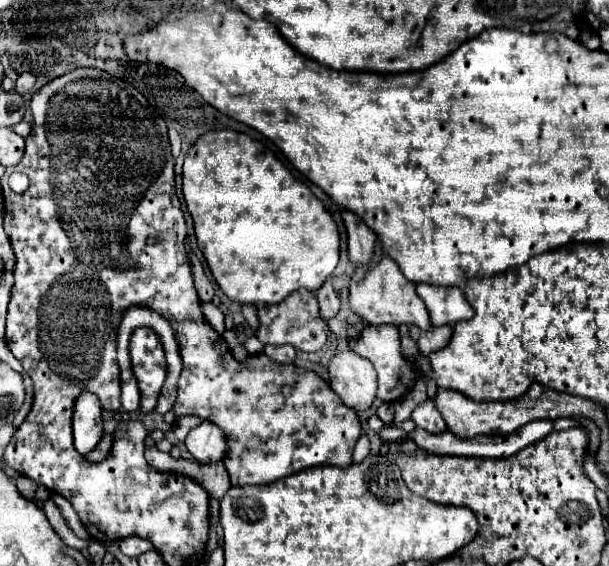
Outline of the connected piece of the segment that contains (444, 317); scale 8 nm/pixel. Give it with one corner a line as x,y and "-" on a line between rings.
416,286
416,292
426,302
432,326
454,326
474,316
464,292
456,286

